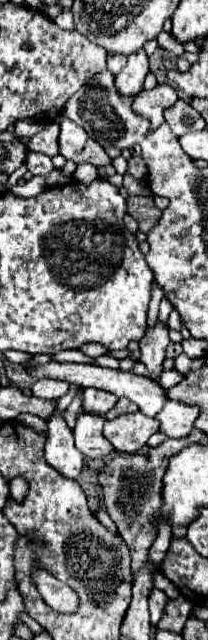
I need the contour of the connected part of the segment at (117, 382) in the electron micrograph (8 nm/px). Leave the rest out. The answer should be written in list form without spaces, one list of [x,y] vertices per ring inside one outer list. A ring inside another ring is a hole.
[[[47,363],[43,367],[31,367],[27,369],[33,377],[51,377],[51,379],[61,379],[61,381],[69,381],[69,383],[75,383],[79,387],[93,387],[93,389],[103,389],[103,391],[109,391],[117,397],[127,397],[129,401],[137,403],[139,409],[149,415],[149,417],[155,417],[163,405],[167,403],[167,393],[165,389],[157,383],[157,381],[151,381],[149,377],[139,377],[131,371],[119,371],[119,369],[105,369],[105,367],[97,367],[97,365],[79,365],[79,363]]]

